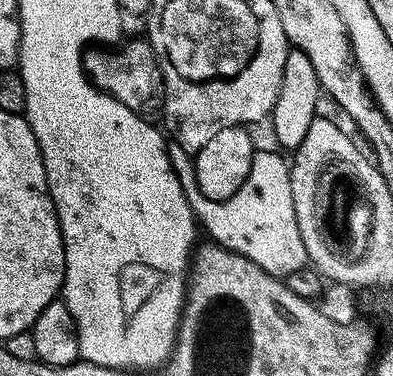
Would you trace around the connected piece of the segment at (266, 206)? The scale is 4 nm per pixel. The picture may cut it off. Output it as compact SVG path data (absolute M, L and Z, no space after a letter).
M258 151L253 158L251 174L244 186L230 200L208 200L201 195L196 182L185 184L185 193L193 207L198 225L209 231L208 239L220 244L229 252L239 254L267 274L278 278L289 278L296 272L310 267L307 248L299 230L299 219L295 214L295 203L291 192L290 161L282 153Z

